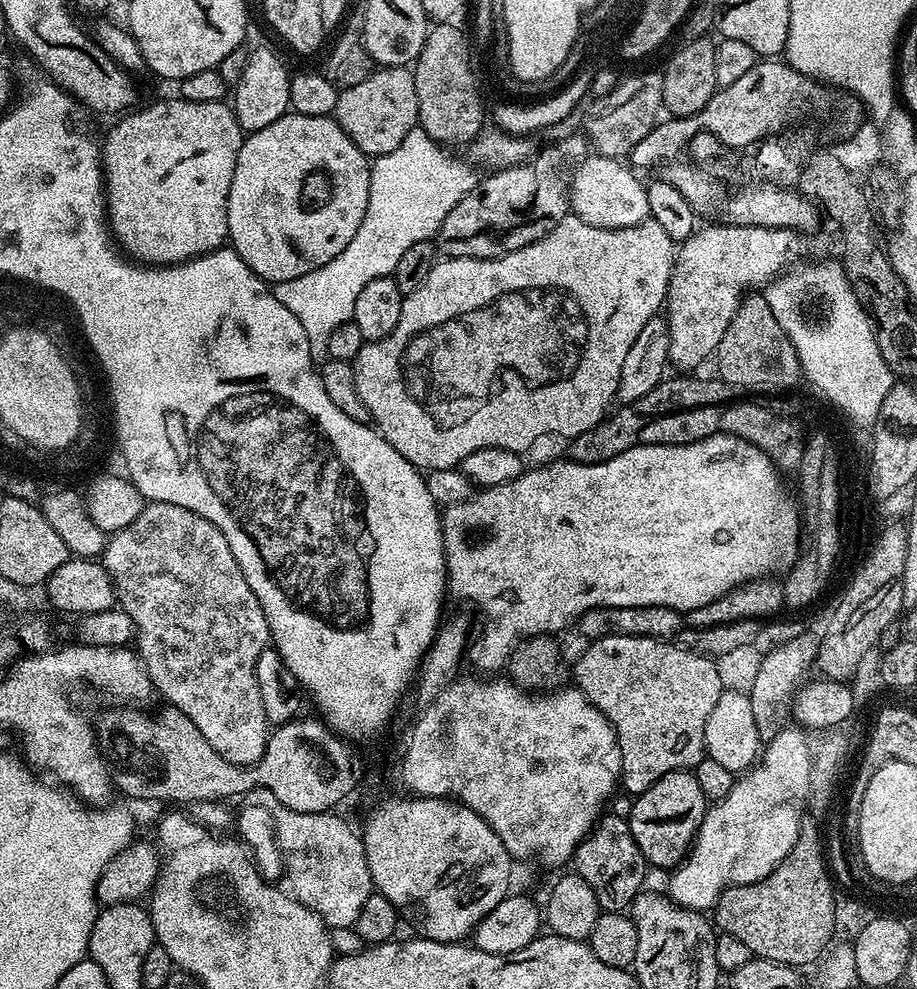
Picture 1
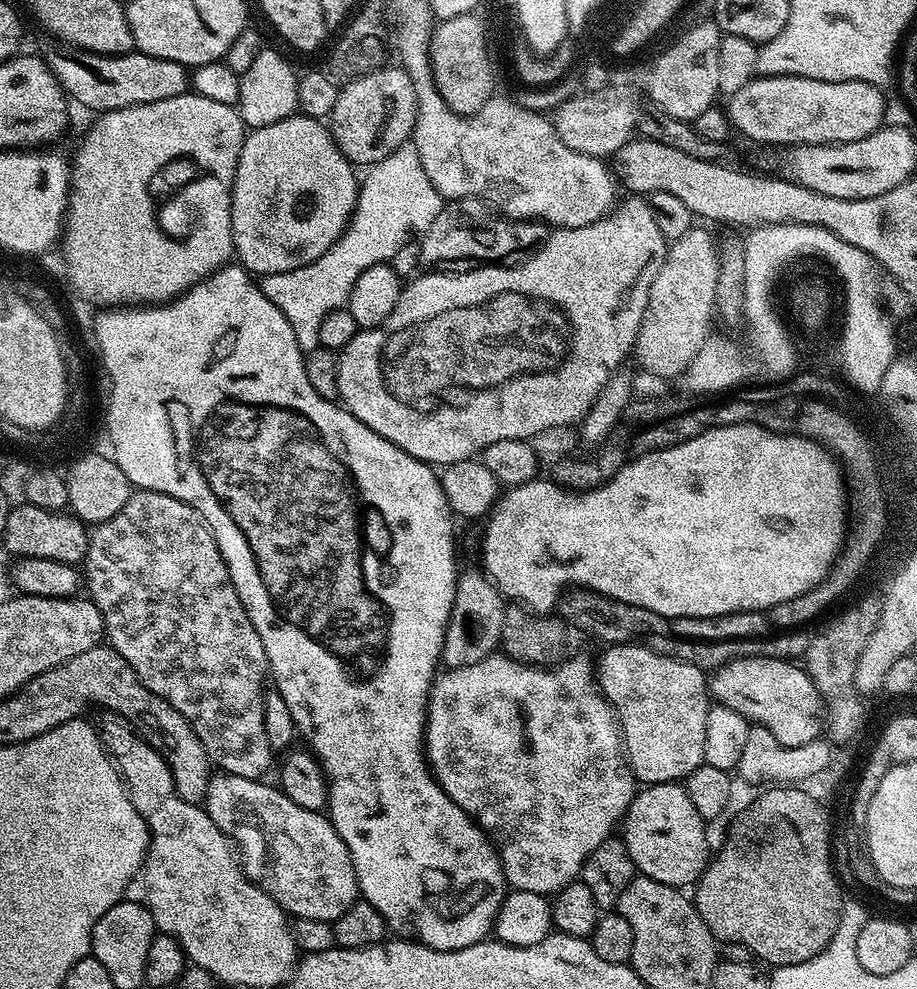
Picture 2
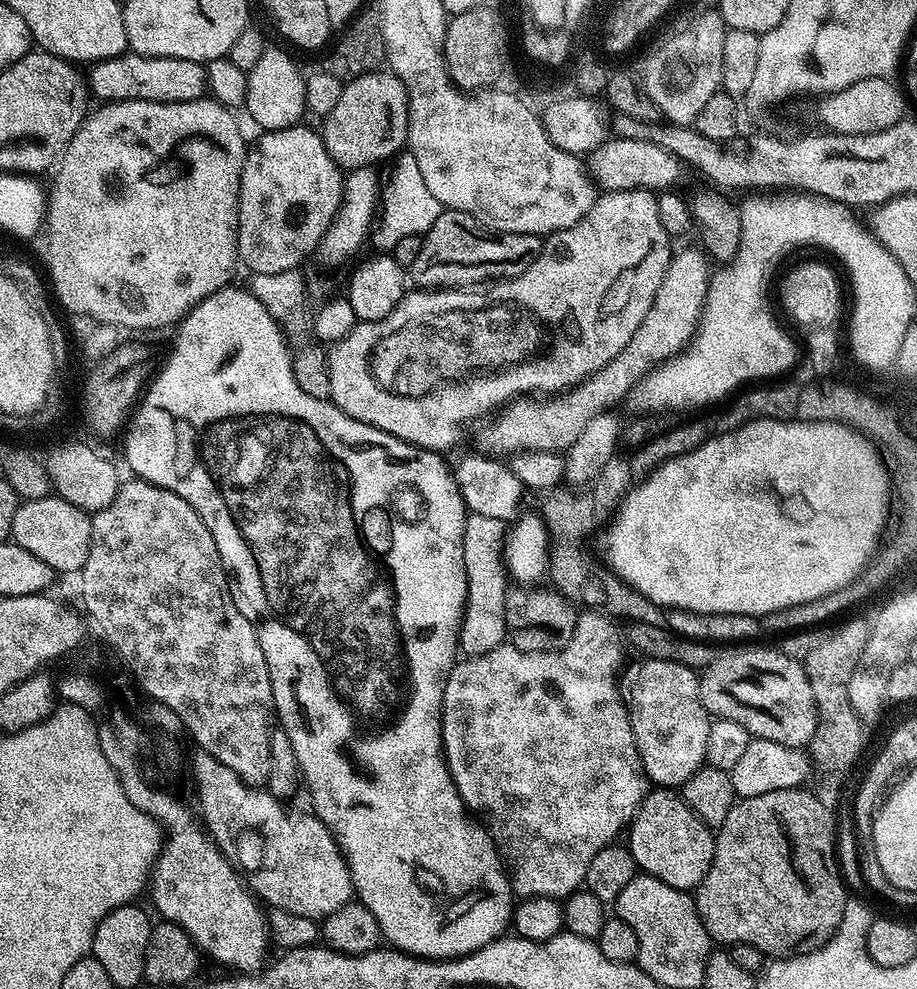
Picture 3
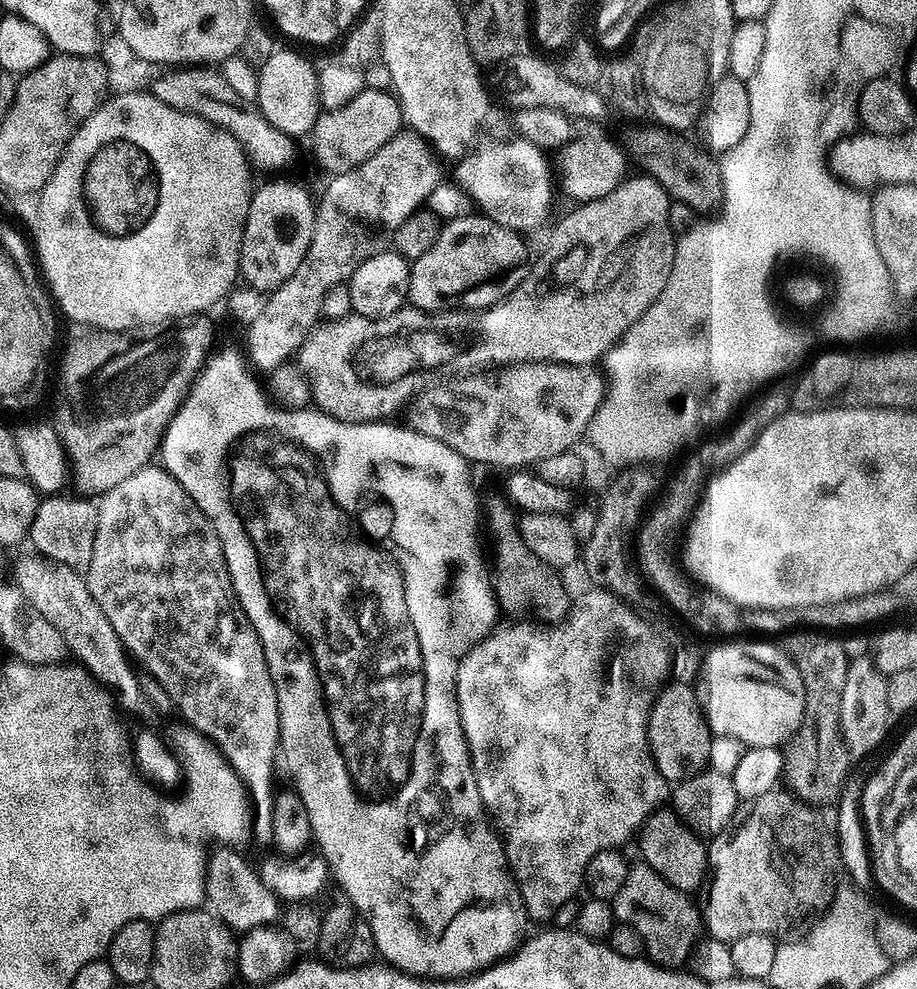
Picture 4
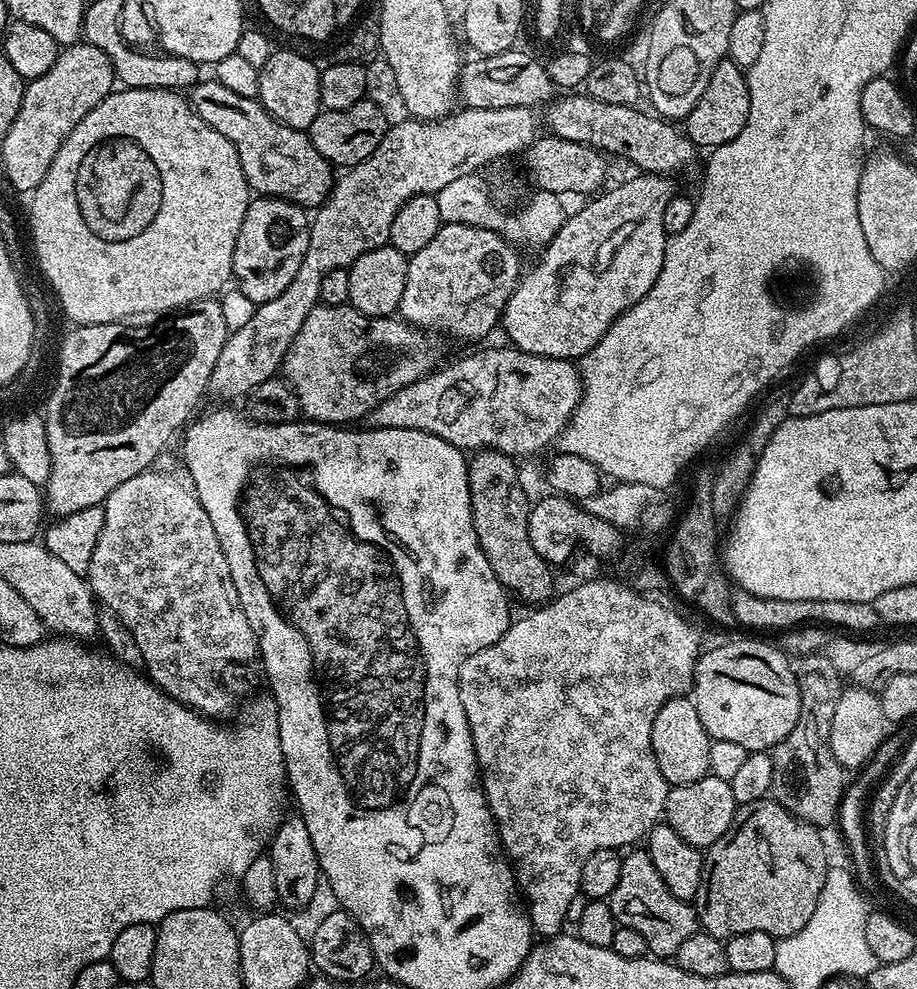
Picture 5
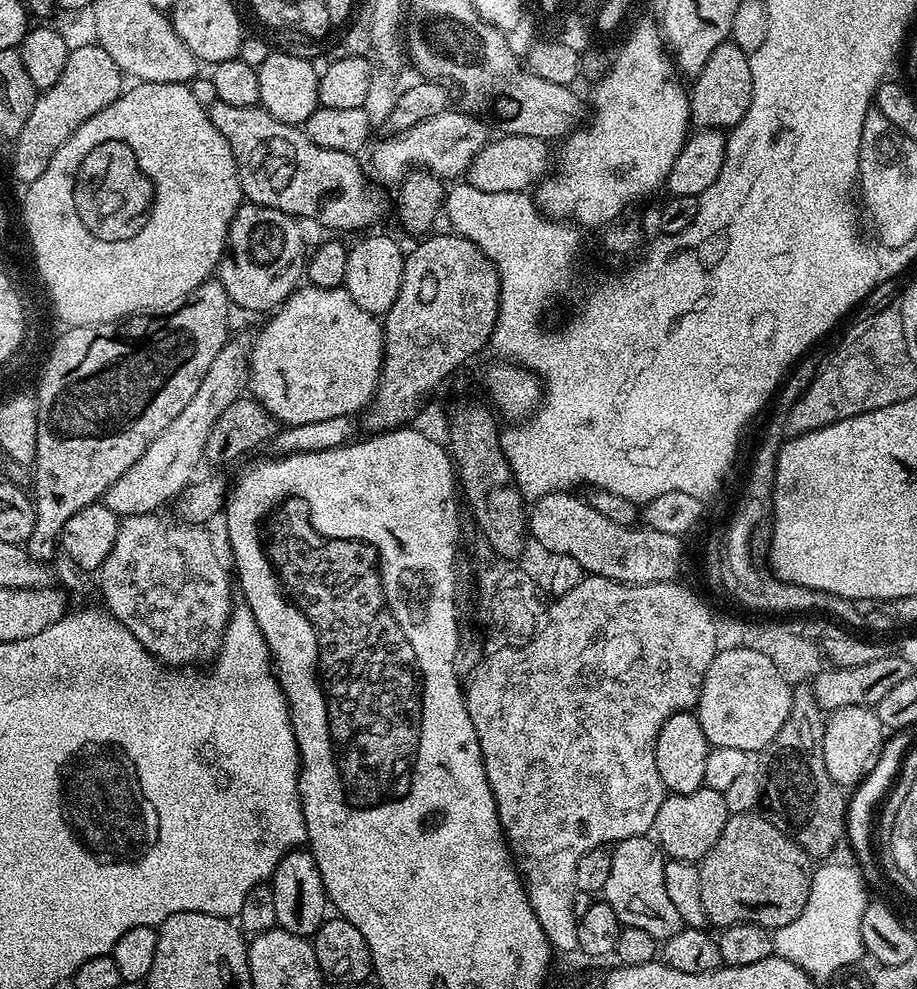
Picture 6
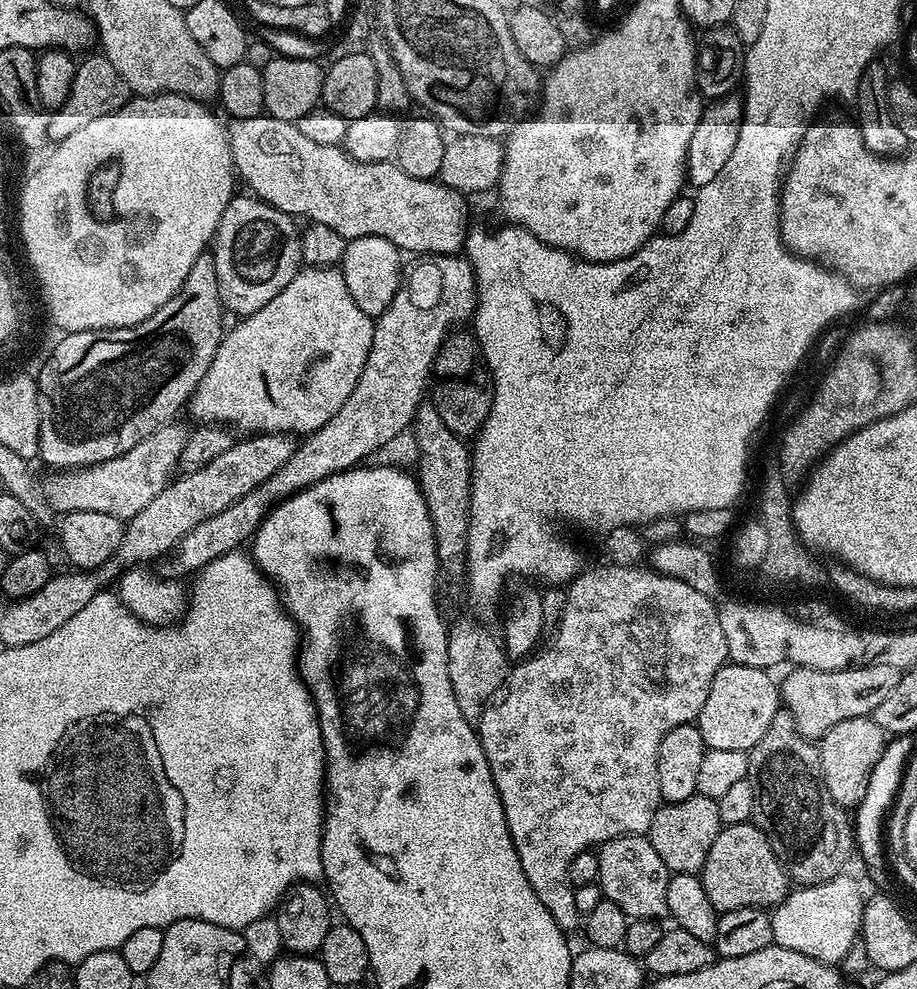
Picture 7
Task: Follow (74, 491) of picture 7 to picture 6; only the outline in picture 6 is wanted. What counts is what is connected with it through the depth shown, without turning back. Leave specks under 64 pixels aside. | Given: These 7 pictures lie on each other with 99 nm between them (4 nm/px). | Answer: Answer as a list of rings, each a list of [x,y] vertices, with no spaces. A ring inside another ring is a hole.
[[[244,338],[229,339],[222,350],[218,350],[218,358],[214,358],[214,363],[210,365],[210,370],[206,370],[206,378],[202,378],[202,386],[198,386],[198,394],[190,398],[190,403],[150,446],[110,486],[104,493],[102,502],[111,512],[121,518],[126,516],[137,516],[146,512],[156,512],[167,500],[175,501],[183,493],[189,484],[197,479],[196,467],[204,460],[204,447],[206,438],[210,438],[210,430],[214,430],[214,422],[222,415],[222,410],[230,406],[245,391],[246,388],[246,361],[250,351],[249,341]]]

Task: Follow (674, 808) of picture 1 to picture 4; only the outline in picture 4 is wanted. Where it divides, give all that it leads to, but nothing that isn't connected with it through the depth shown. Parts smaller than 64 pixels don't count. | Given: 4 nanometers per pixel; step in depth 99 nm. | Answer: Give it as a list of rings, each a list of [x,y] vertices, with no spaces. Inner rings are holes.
[[[661,806],[655,812],[651,812],[646,818],[644,827],[638,833],[638,841],[640,840],[640,852],[643,863],[649,864],[657,874],[666,882],[670,882],[670,886],[674,886],[679,892],[695,893],[695,888],[705,883],[708,875],[708,850],[705,841],[697,836],[691,828],[688,828],[681,822],[679,816],[672,811],[671,807]]]

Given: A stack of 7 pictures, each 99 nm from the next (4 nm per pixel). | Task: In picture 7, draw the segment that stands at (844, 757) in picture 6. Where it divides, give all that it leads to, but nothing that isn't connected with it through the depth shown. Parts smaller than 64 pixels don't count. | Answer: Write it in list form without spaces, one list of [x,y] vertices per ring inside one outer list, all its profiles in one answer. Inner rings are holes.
[[[872,716],[846,718],[838,726],[830,726],[825,736],[819,737],[820,773],[830,798],[845,810],[852,810],[862,802],[870,781],[871,771],[877,765],[886,745],[886,734]]]

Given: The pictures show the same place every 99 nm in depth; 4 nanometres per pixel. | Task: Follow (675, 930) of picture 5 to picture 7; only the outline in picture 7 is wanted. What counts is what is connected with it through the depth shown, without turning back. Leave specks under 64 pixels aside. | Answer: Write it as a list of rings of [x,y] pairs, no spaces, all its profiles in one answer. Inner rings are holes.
[[[647,835],[615,836],[599,845],[598,881],[603,899],[614,902],[618,910],[634,920],[660,920],[668,916],[666,886],[670,875],[666,862],[658,858],[658,850]]]

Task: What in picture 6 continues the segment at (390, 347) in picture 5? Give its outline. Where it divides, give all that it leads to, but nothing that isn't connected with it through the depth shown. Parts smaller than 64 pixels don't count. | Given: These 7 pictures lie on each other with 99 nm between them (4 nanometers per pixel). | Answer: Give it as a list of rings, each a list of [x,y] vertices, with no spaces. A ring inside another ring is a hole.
[[[343,286],[338,288],[297,287],[296,291],[267,317],[268,325],[250,344],[246,361],[246,384],[259,404],[266,406],[281,425],[326,422],[343,416],[363,413],[376,388],[384,365],[384,329]]]

